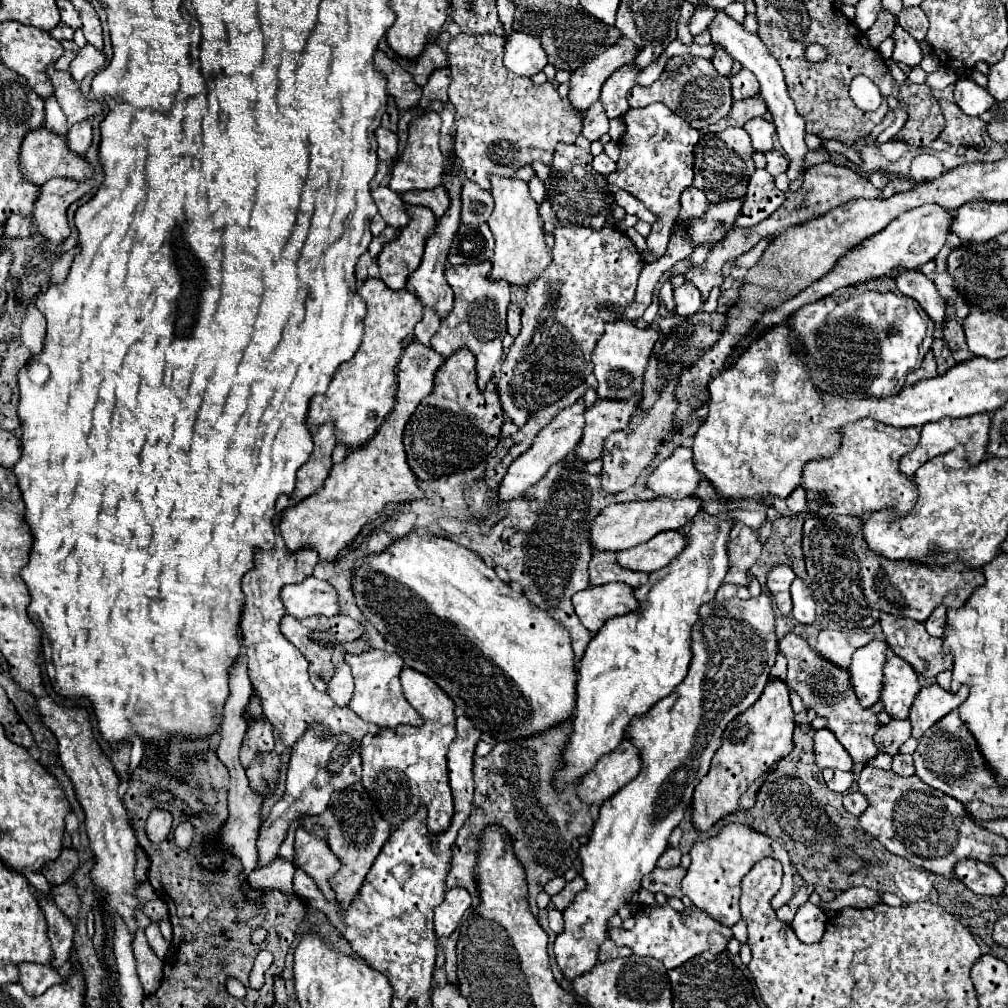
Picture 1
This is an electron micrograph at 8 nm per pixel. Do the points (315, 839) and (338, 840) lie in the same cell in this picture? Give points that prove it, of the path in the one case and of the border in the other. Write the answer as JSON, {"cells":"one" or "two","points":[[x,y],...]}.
{"cells":"two","points":[[302,825],[306,826],[306,829],[322,825],[326,829],[326,839],[329,848],[338,858],[338,861],[341,861],[341,868],[329,880]]}

